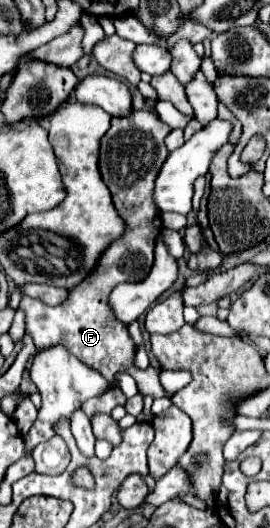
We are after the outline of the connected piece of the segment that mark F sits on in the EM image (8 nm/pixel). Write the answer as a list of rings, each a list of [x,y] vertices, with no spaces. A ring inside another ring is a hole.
[[[131,111],[129,117],[111,119],[111,127],[101,141],[99,169],[105,185],[113,195],[115,209],[127,221],[127,233],[125,237],[109,245],[109,249],[99,259],[97,269],[89,275],[89,279],[85,279],[81,285],[69,291],[69,297],[63,305],[49,307],[31,297],[23,297],[21,301],[21,309],[25,311],[27,317],[25,319],[27,333],[33,337],[37,351],[49,349],[53,345],[61,345],[69,353],[73,353],[79,361],[99,371],[109,381],[109,391],[105,391],[105,395],[83,403],[83,411],[85,415],[89,415],[89,419],[97,413],[111,413],[117,405],[121,405],[123,393],[115,383],[115,373],[119,371],[129,373],[137,381],[141,395],[151,395],[153,399],[167,397],[165,389],[161,387],[159,375],[153,367],[141,371],[133,365],[133,357],[135,357],[133,341],[125,325],[113,319],[113,313],[107,307],[107,297],[111,289],[123,281],[135,283],[145,279],[153,265],[153,247],[161,231],[161,217],[153,203],[153,185],[161,171],[161,165],[169,155],[165,147],[165,137],[169,133],[171,127],[149,111]]]

